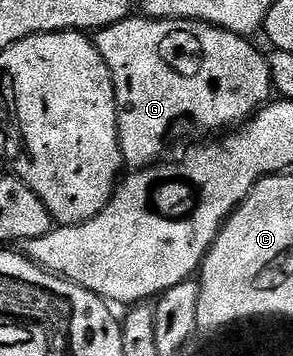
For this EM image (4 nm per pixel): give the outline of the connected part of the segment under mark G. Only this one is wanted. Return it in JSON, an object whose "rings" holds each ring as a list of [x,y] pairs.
{"rings":[[[132,16],[98,31],[93,41],[115,82],[115,103],[119,106],[119,147],[124,163],[131,168],[156,165],[166,155],[163,153],[167,150],[167,141],[175,129],[183,134],[226,131],[254,118],[273,98],[268,55],[255,50],[251,43],[254,41],[244,35],[210,26],[207,22]]]}

